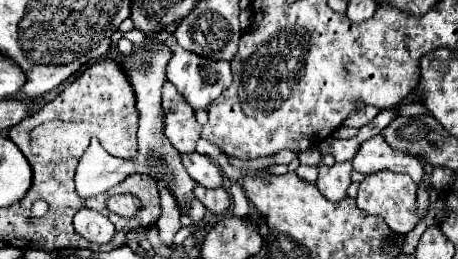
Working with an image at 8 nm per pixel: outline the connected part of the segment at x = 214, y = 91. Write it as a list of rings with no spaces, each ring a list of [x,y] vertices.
[[[170,36],[166,40],[166,45],[173,50],[173,58],[169,62],[167,68],[167,78],[169,82],[177,88],[177,92],[181,92],[181,96],[197,110],[197,108],[209,108],[209,104],[219,98],[223,94],[223,90],[231,84],[231,66],[229,62],[223,60],[207,60],[201,58],[193,52],[187,52],[183,48],[179,48],[175,38]]]

